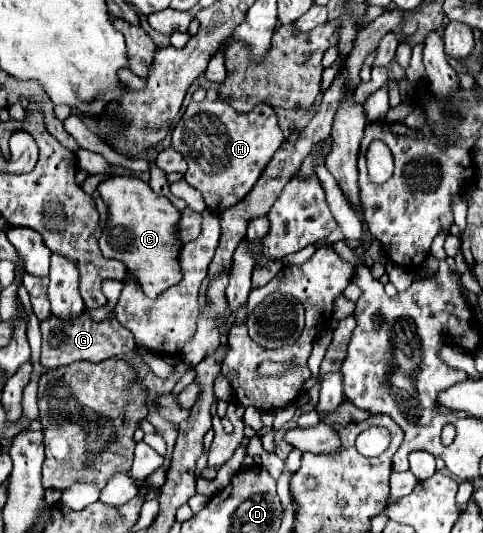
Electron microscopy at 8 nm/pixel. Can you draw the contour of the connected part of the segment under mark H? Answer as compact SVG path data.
M205 99L203 103L191 101L187 111L183 113L183 117L179 119L179 123L173 129L173 147L179 153L183 153L185 161L189 163L185 181L191 187L195 187L197 191L201 191L201 195L211 211L223 211L223 209L229 209L231 205L235 205L237 201L241 201L251 191L251 187L257 183L263 169L271 161L273 153L281 147L283 139L285 137L277 125L277 115L275 115L273 107L267 103L255 105L255 109L251 113L237 113L231 105L225 105L225 101L221 101L221 99L215 99L215 101Z

